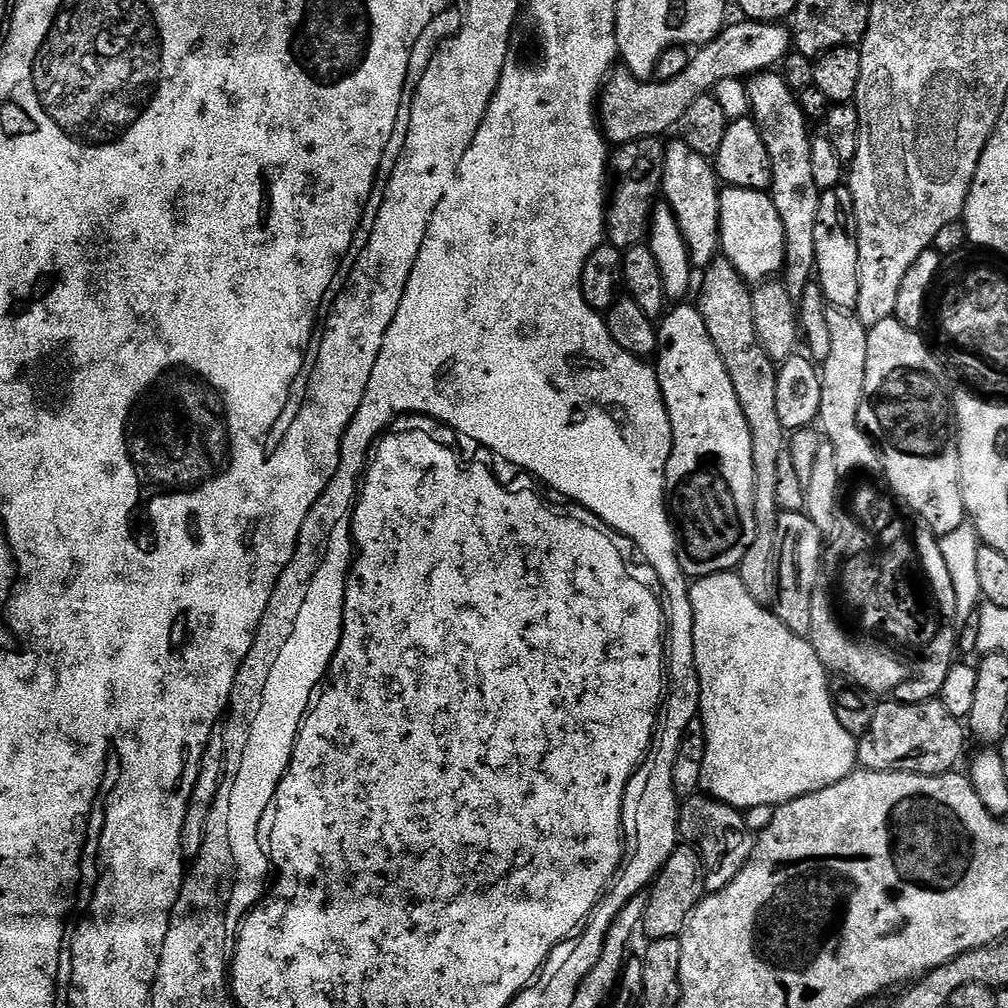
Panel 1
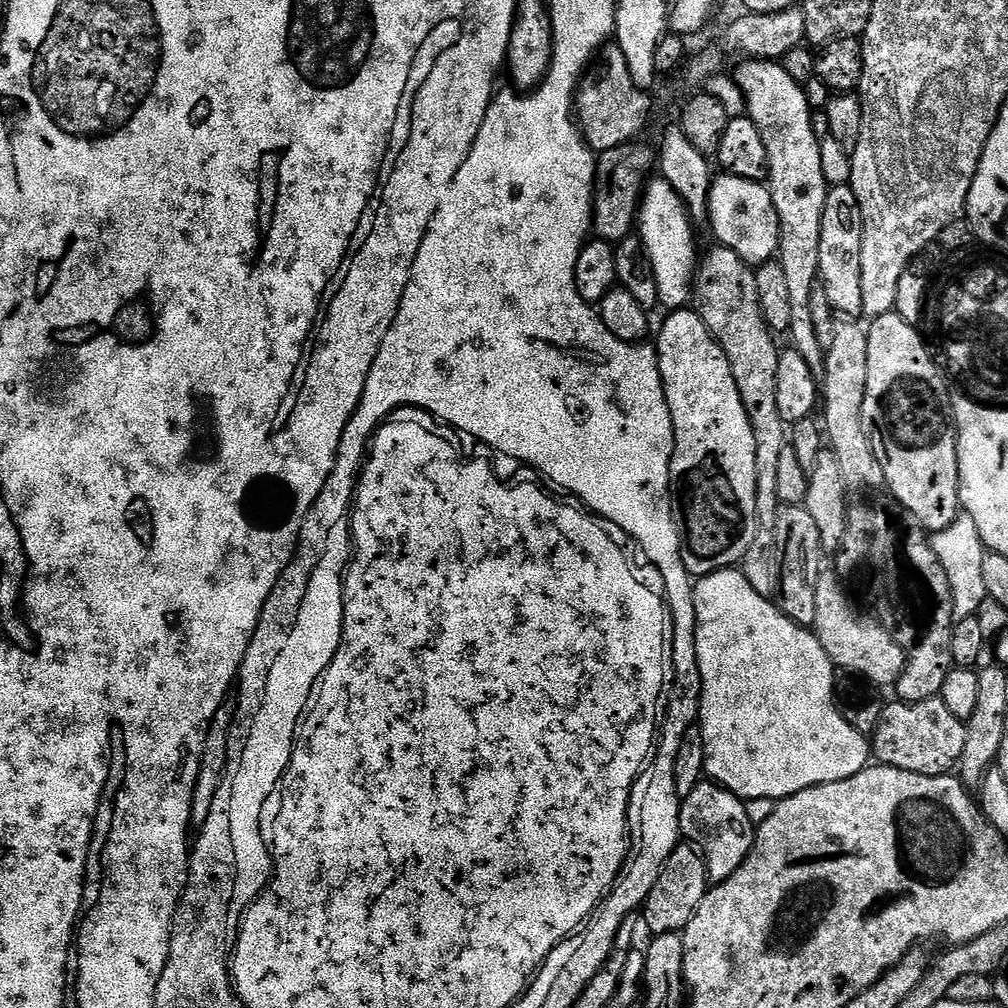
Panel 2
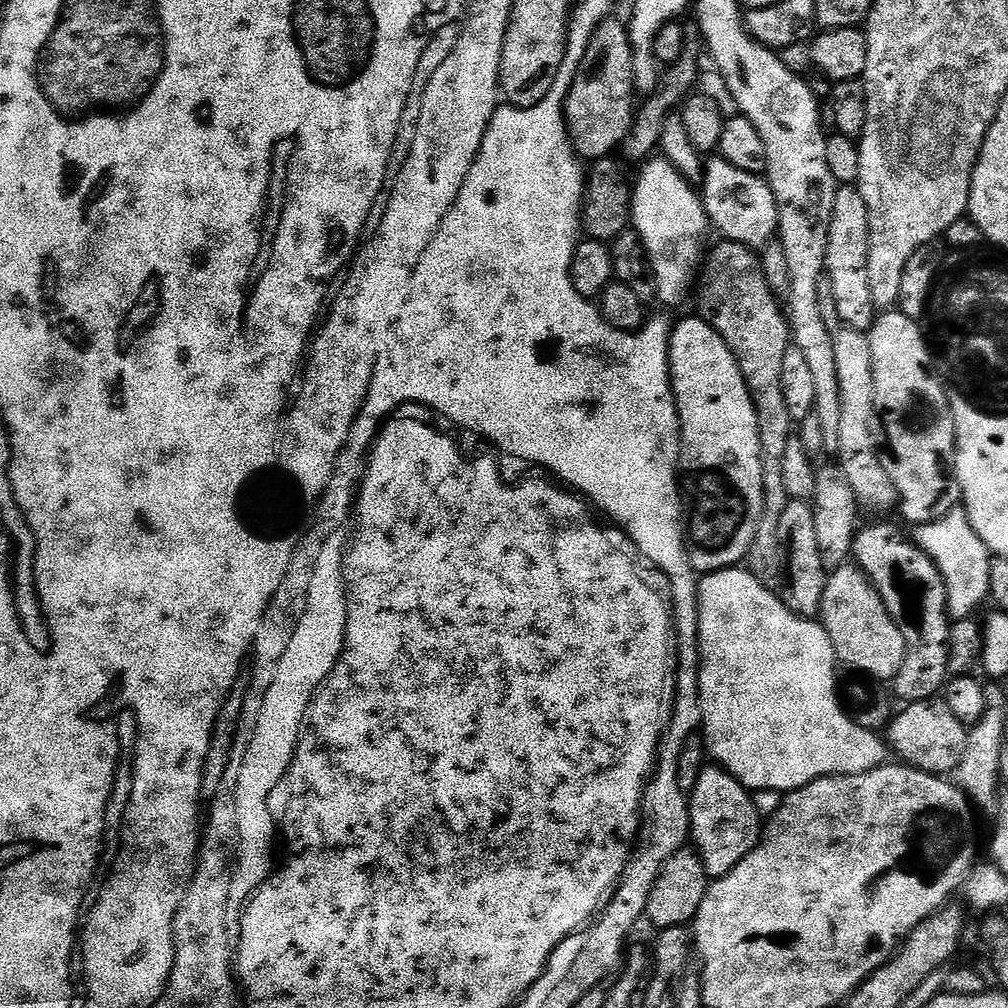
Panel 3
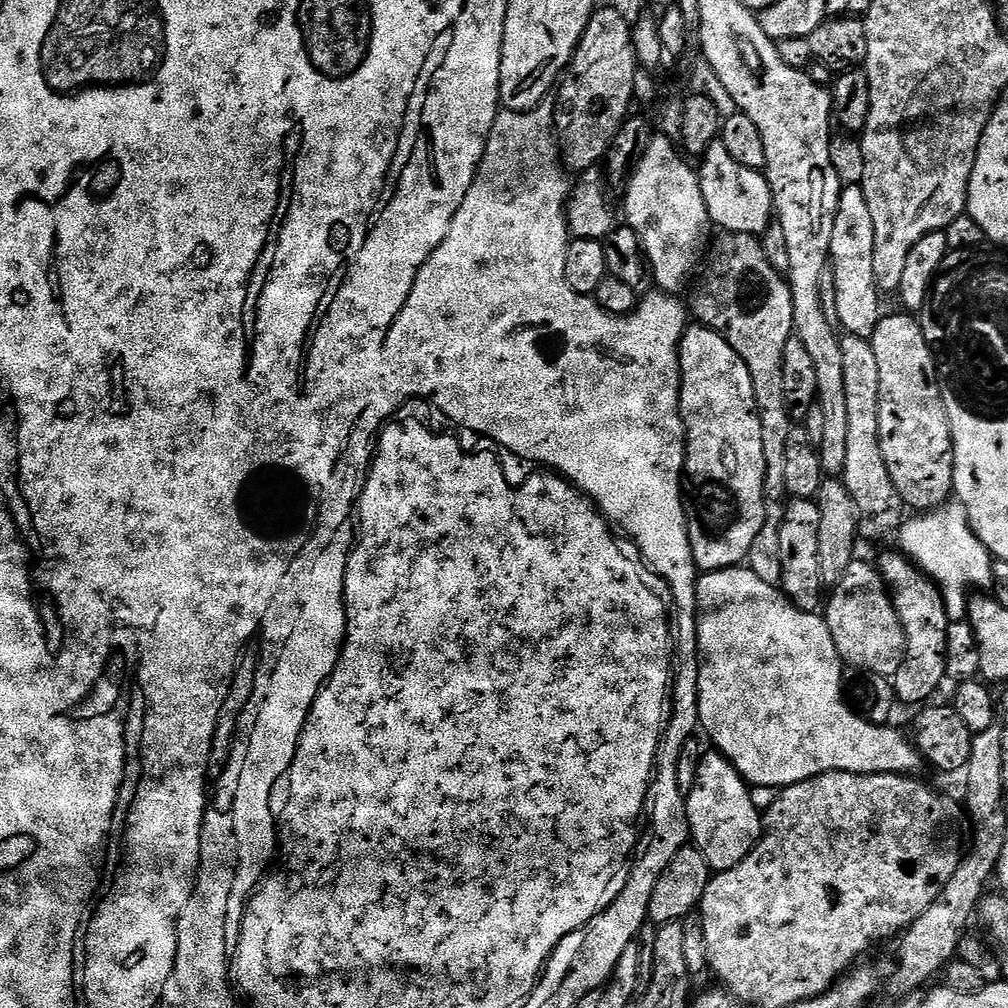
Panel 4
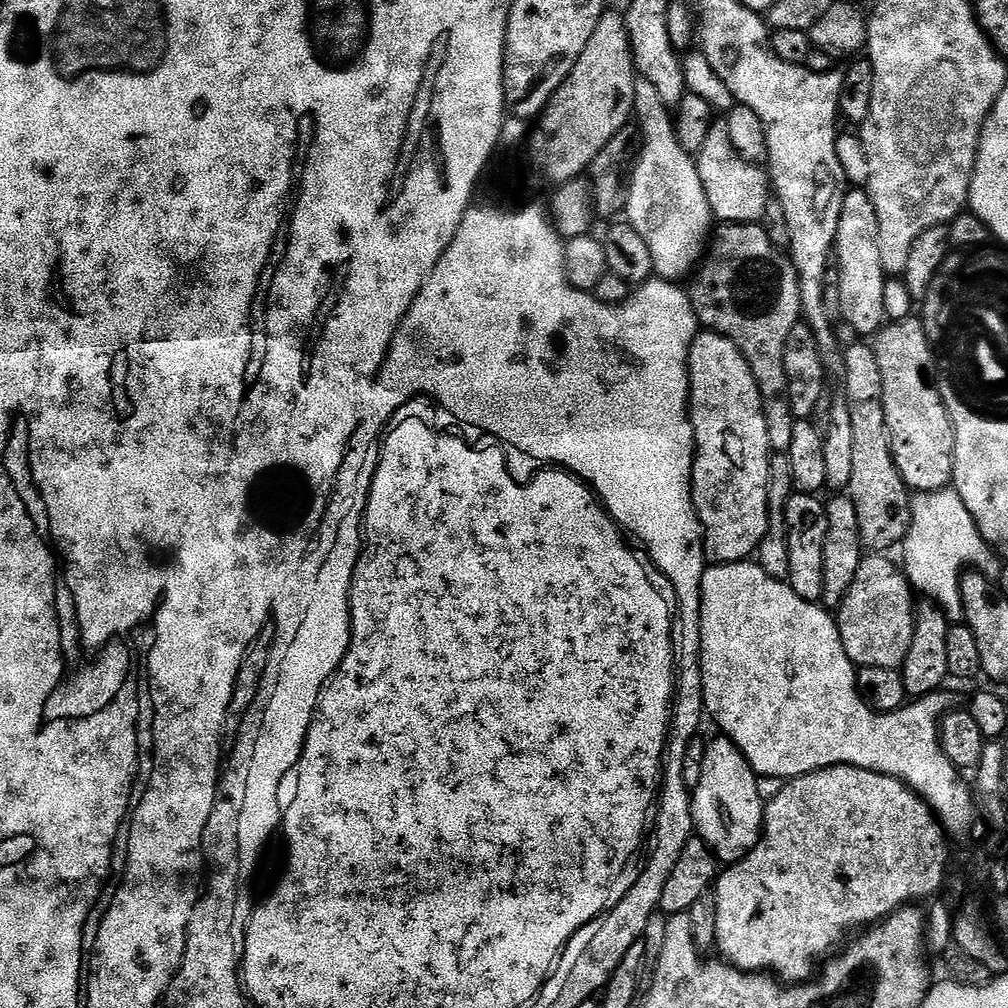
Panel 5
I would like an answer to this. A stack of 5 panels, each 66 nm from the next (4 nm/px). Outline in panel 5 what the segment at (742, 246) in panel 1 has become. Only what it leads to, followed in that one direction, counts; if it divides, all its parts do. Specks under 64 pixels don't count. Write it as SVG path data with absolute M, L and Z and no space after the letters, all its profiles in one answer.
M723 122L713 123L710 134L706 138L706 146L698 153L696 169L702 178L702 190L706 190L706 202L710 202L710 210L717 221L725 224L758 224L763 221L770 199L769 173L761 165L746 162L736 153Z

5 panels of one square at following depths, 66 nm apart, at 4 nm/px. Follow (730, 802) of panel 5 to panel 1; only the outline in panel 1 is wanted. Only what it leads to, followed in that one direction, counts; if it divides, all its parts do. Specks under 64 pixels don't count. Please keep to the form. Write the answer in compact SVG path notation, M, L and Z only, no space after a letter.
M697 794L683 801L680 806L680 834L687 843L699 852L704 863L704 887L709 893L719 894L730 882L736 880L737 874L751 861L752 852L758 846L757 837L752 836L748 824L744 821L745 813L739 808L732 808L721 800L714 800L707 794Z

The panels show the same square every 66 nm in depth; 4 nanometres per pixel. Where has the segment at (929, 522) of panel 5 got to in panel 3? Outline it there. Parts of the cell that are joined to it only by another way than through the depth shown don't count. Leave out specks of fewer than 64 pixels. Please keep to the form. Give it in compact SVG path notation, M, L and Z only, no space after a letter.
M957 506L941 520L919 525L915 532L914 543L930 557L934 566L938 566L946 582L949 617L952 620L975 617L980 603L989 599L990 562L994 557L982 538L978 538L974 526L968 521L968 513Z

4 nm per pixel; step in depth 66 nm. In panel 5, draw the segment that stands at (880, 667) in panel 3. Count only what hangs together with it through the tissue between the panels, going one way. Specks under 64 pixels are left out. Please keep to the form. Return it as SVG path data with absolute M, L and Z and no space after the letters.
M868 554L861 559L858 572L854 574L854 582L850 582L850 590L846 590L844 600L835 613L836 625L842 638L842 646L846 646L846 654L853 664L866 666L882 666L899 669L910 651L910 642L914 642L914 626L916 625L917 601L912 601L914 589L912 583L904 575L904 569L884 554Z

